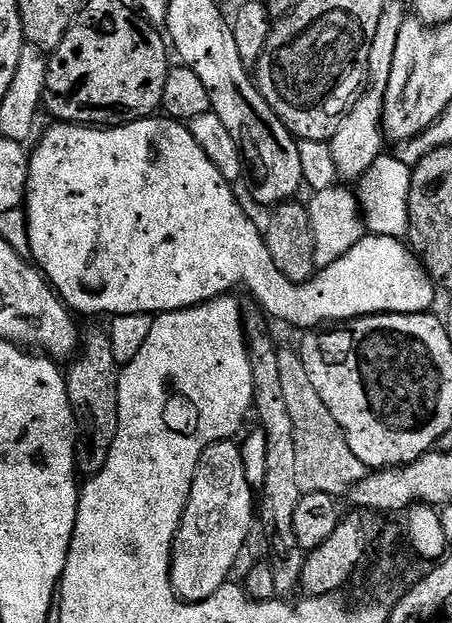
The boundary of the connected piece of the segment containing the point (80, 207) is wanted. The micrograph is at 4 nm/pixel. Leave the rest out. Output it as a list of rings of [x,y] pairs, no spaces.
[[[151,117],[148,119],[135,119],[133,121],[123,122],[121,125],[79,125],[76,123],[59,123],[55,122],[54,127],[50,127],[42,135],[42,140],[39,141],[35,147],[32,147],[30,151],[30,168],[28,169],[28,185],[26,186],[26,201],[24,204],[24,212],[26,211],[26,239],[30,242],[29,254],[32,256],[33,262],[36,264],[39,271],[42,272],[46,277],[47,283],[58,292],[63,303],[70,308],[71,312],[86,313],[88,315],[106,315],[105,317],[113,317],[115,315],[127,315],[128,313],[144,313],[145,315],[157,316],[163,311],[183,311],[185,307],[197,307],[200,303],[207,303],[209,299],[219,299],[222,295],[230,295],[233,292],[233,287],[238,287],[243,283],[248,290],[254,294],[254,299],[259,308],[271,320],[279,319],[282,323],[291,323],[294,327],[306,327],[302,329],[318,329],[323,325],[333,324],[335,321],[349,321],[351,319],[361,319],[364,315],[421,315],[429,312],[430,307],[434,303],[434,291],[436,292],[436,284],[431,279],[429,273],[426,271],[426,266],[422,263],[421,259],[418,258],[417,254],[401,238],[394,238],[392,236],[380,236],[366,233],[362,236],[362,239],[358,244],[353,245],[352,249],[348,249],[346,253],[338,260],[333,261],[327,267],[315,270],[314,276],[306,283],[293,283],[288,281],[288,277],[284,277],[284,273],[280,273],[280,269],[276,269],[276,261],[272,261],[272,253],[268,253],[268,245],[266,244],[263,232],[260,227],[257,227],[252,220],[246,216],[244,208],[238,204],[238,199],[234,196],[235,188],[231,184],[226,182],[225,177],[220,173],[220,169],[216,169],[216,165],[212,165],[212,161],[208,161],[208,153],[204,153],[204,149],[200,149],[200,145],[196,145],[196,137],[192,137],[189,126],[185,122],[171,119],[169,117]]]

